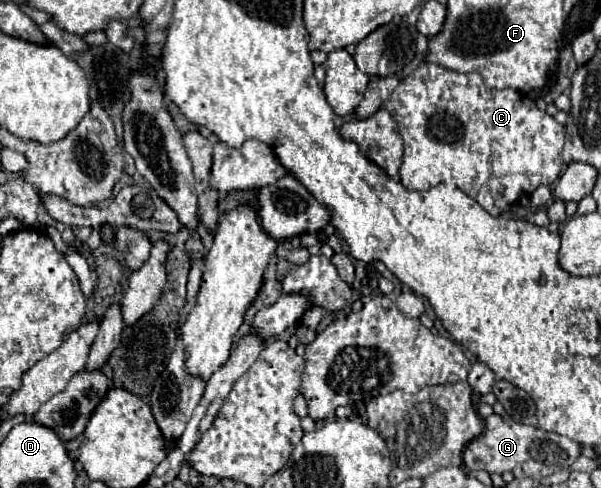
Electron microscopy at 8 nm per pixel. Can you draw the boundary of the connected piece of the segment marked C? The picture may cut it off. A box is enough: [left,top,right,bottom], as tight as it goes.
[384,63,564,217]

